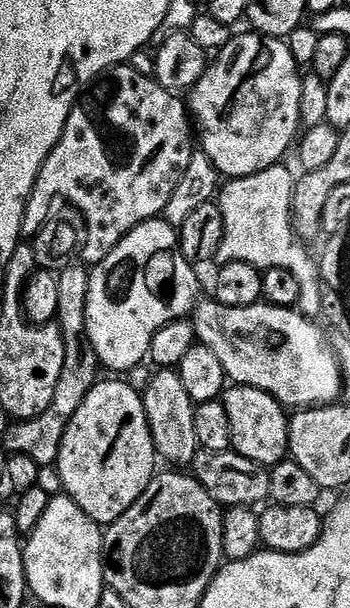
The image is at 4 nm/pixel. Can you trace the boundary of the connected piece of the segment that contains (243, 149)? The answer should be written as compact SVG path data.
M245 31L242 37L241 34L234 36L229 45L212 58L203 79L188 94L187 105L192 120L196 122L200 148L211 159L211 163L215 163L222 178L234 179L263 172L278 164L281 156L289 148L290 152L298 140L302 128L301 77L297 74L297 61L285 45L288 44L282 38L262 37L252 31Z

